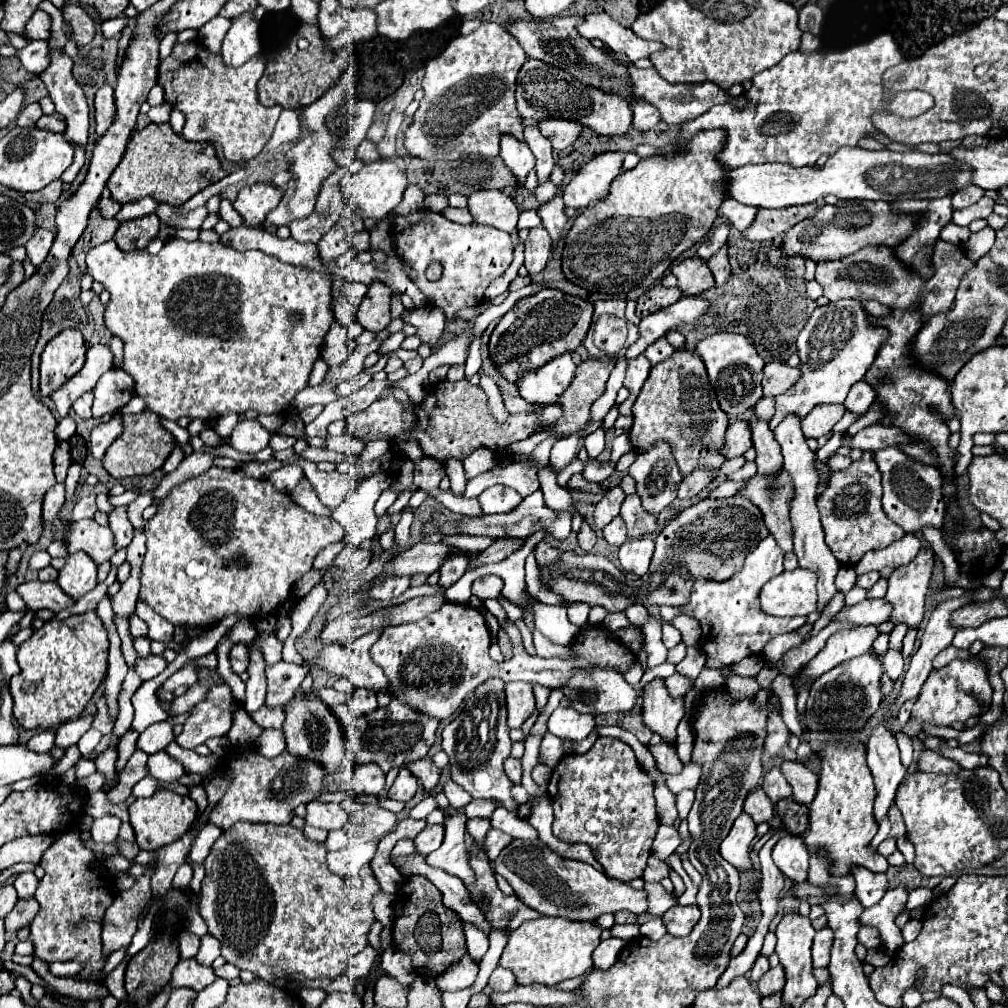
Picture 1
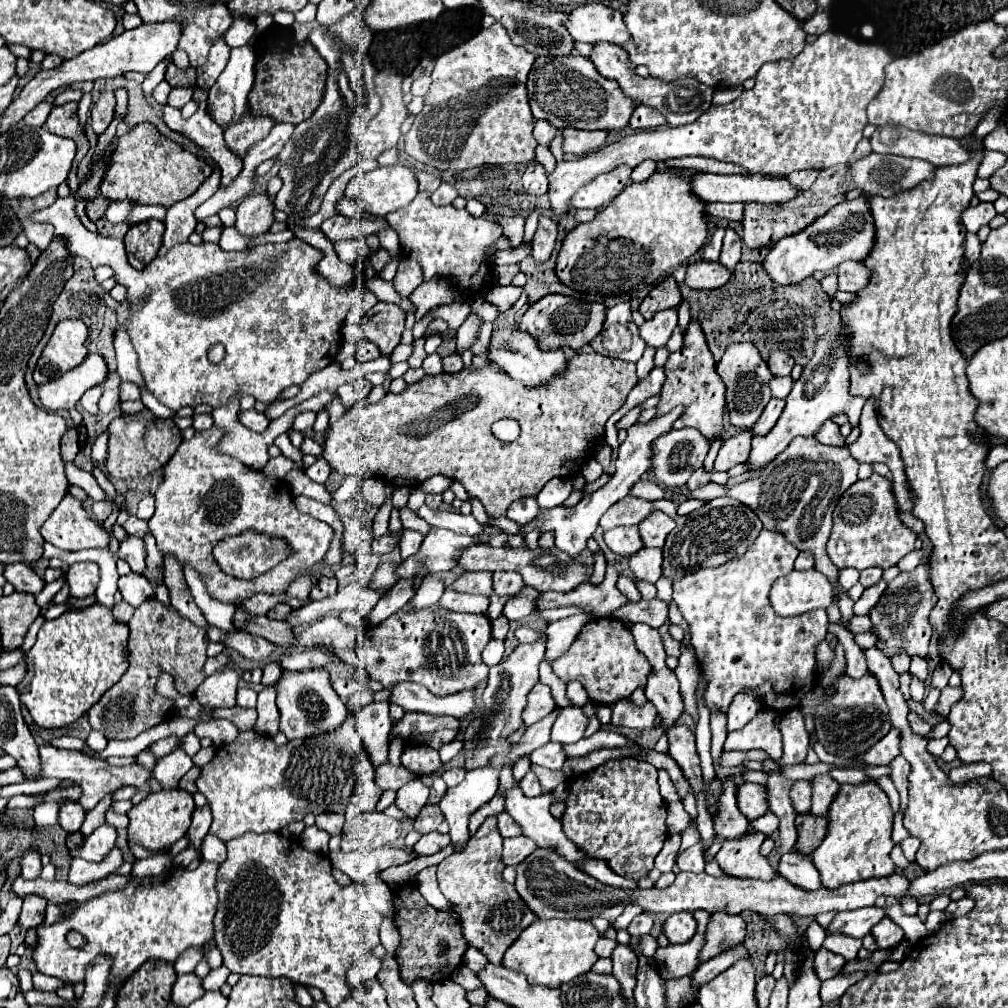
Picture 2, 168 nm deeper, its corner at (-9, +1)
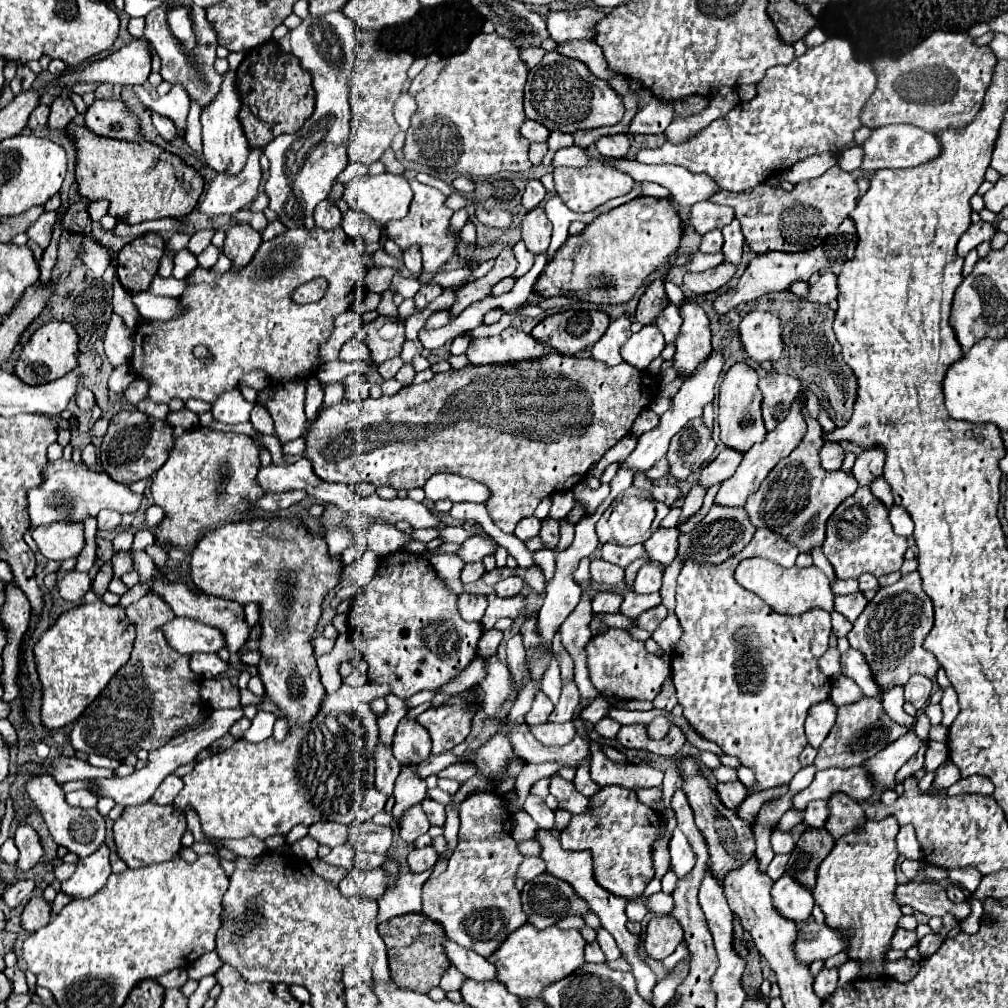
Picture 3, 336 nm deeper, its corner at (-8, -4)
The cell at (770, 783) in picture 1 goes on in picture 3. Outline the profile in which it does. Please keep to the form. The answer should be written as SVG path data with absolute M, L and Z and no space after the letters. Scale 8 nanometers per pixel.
M812 800L804 810L804 824L810 828L824 828L828 820L828 802Z

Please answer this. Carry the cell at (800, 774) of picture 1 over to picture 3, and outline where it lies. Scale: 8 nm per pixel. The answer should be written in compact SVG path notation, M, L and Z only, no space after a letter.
M834 794L828 800L828 806L830 806L830 818L826 830L832 834L834 840L860 830L866 822L864 806L852 802L852 798L848 798L846 794Z

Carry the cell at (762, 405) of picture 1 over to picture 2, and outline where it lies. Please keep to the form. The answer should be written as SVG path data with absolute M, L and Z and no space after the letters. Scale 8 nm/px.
M773 377L769 385L771 385L771 393L773 393L773 397L777 397L777 399L785 399L785 397L789 395L789 391L791 391L791 377L781 377L781 379Z

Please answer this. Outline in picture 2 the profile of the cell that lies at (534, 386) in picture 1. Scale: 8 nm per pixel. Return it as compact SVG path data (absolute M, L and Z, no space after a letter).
M507 327L507 329L493 333L489 357L493 361L497 361L499 367L503 367L513 379L521 381L525 387L547 385L547 383L555 381L557 377L563 377L563 373L567 373L567 363L569 363L567 355L561 349L551 351L551 353L539 351L535 339L529 337L529 333L521 333L517 327Z

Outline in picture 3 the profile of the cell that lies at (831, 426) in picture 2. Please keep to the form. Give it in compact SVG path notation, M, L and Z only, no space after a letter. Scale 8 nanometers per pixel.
M826 442L820 450L820 466L824 466L824 470L828 472L834 472L834 470L840 470L842 462L844 462L842 446L836 442Z

